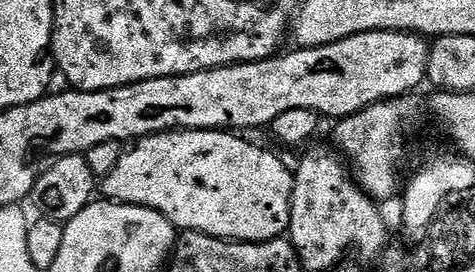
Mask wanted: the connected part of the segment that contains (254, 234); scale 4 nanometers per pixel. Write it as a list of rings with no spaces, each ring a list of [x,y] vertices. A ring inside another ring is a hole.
[[[164,131],[161,135],[148,135],[144,139],[135,140],[125,150],[124,156],[110,169],[110,173],[102,180],[103,198],[114,203],[129,203],[135,207],[154,209],[162,213],[172,226],[181,232],[197,231],[215,239],[231,239],[233,243],[265,243],[271,239],[279,239],[287,232],[290,225],[290,205],[292,204],[292,177],[291,166],[287,167],[278,156],[256,143],[247,143],[247,138],[231,131]]]

